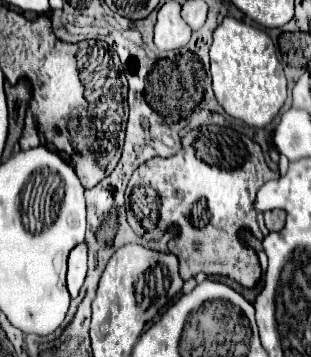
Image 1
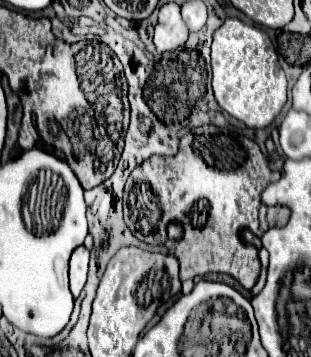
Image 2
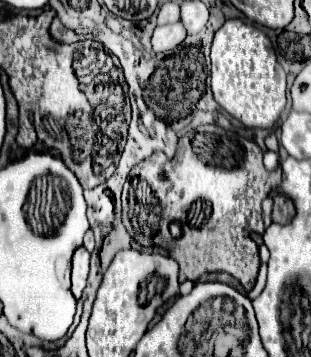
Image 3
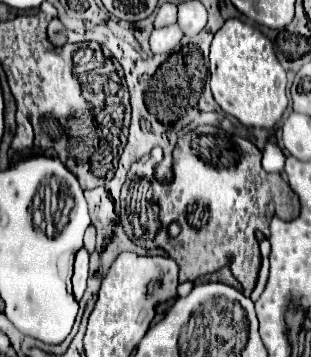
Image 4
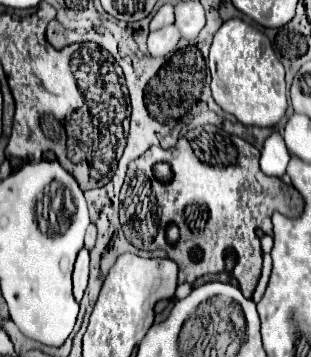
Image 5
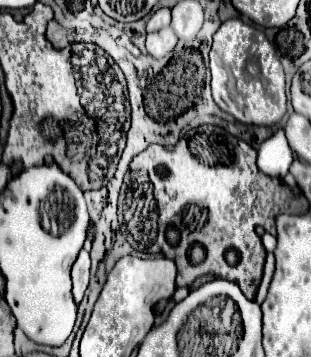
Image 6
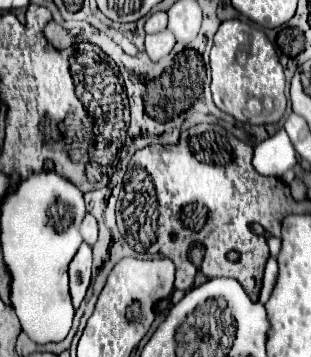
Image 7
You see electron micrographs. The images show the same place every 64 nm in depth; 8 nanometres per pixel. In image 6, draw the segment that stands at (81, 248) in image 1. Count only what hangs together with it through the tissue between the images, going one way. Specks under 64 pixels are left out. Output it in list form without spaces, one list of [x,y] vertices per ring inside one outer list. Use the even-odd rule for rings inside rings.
[[[82,250],[72,266],[72,282],[74,282],[74,288],[72,288],[72,294],[74,294],[74,300],[76,304],[80,304],[86,288],[88,288],[88,276],[90,276],[90,256],[86,250]]]

